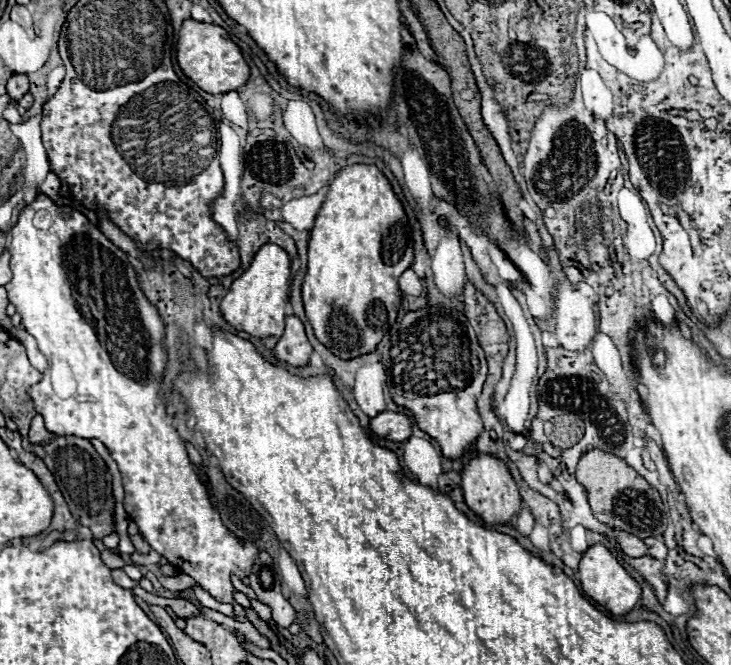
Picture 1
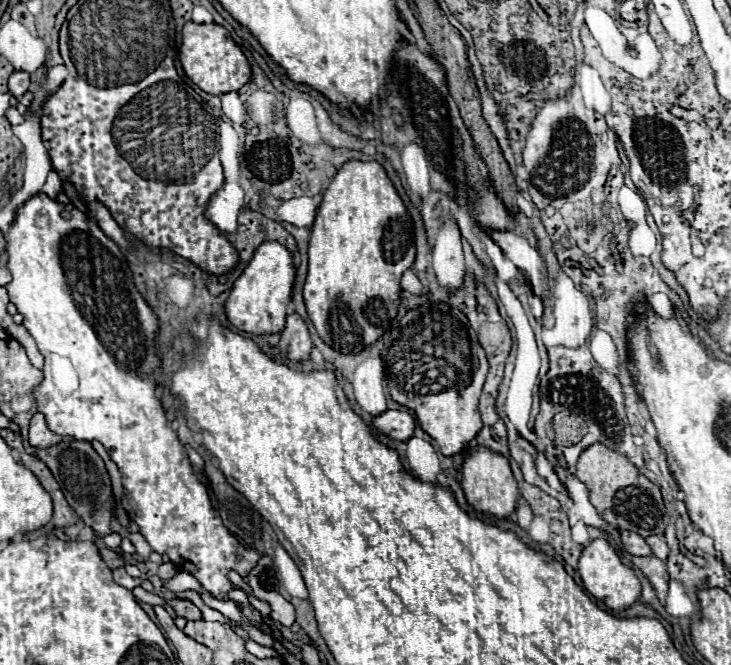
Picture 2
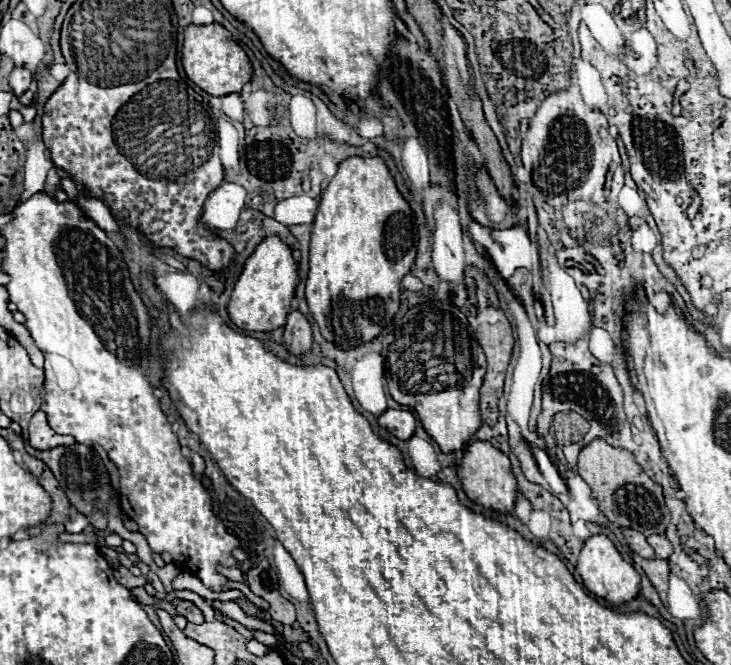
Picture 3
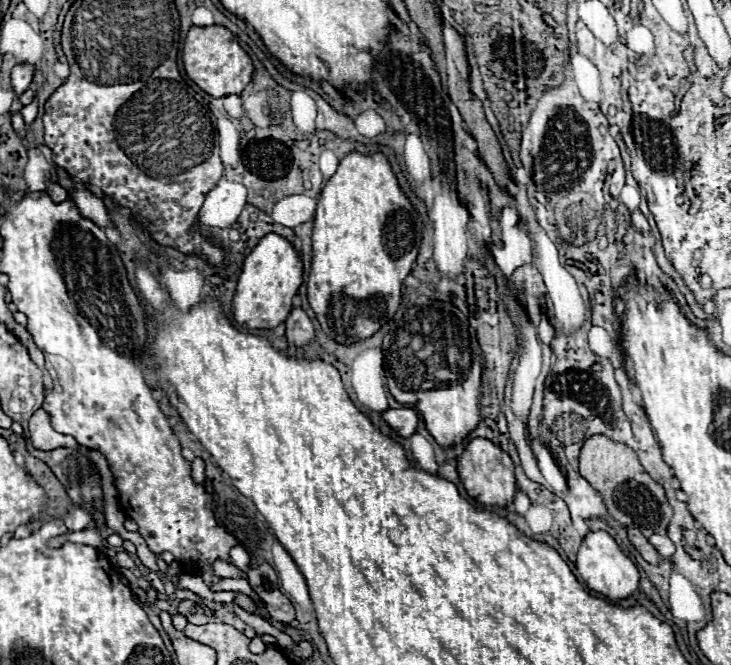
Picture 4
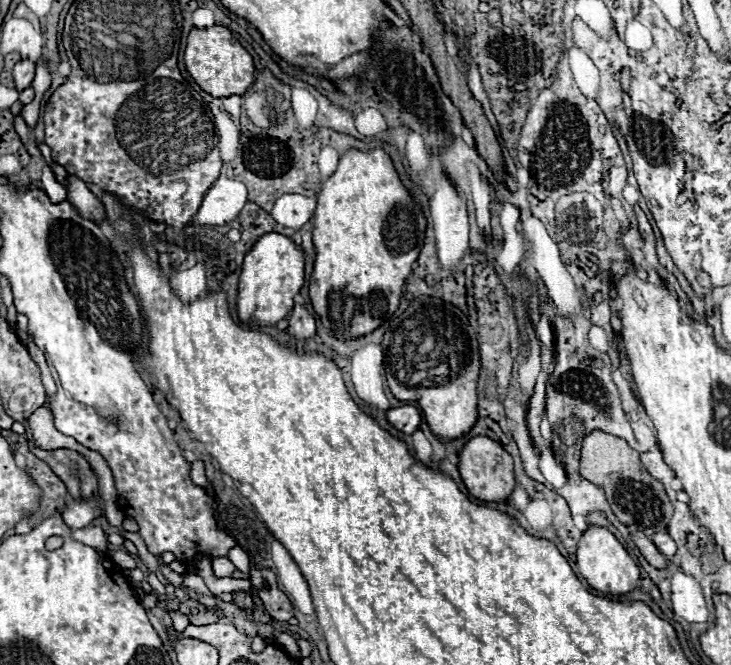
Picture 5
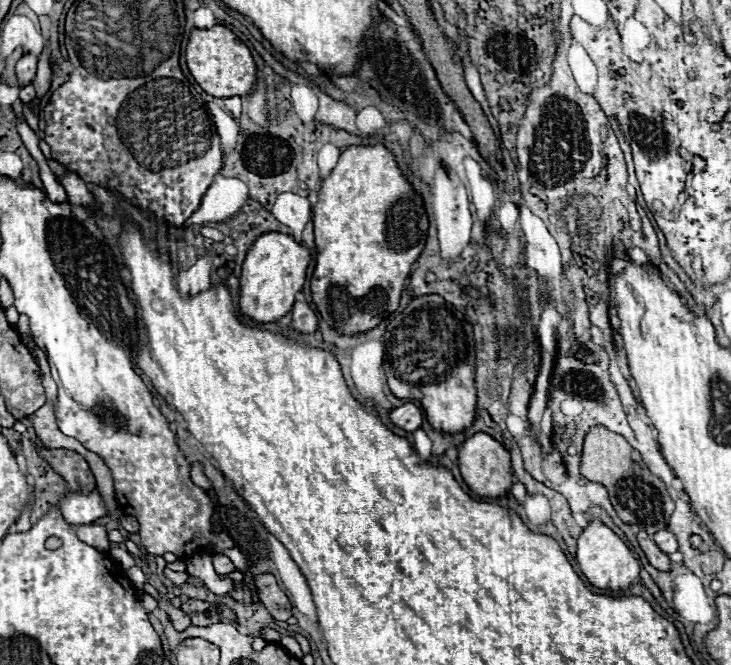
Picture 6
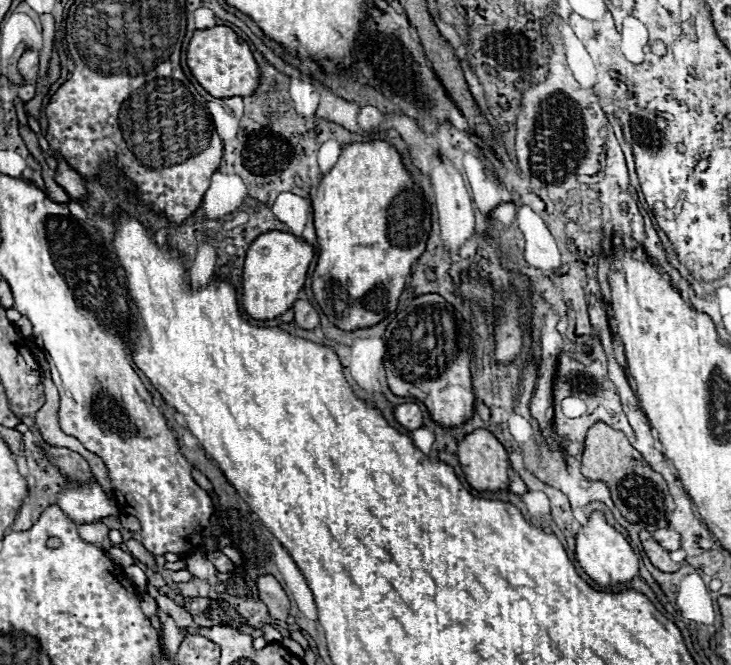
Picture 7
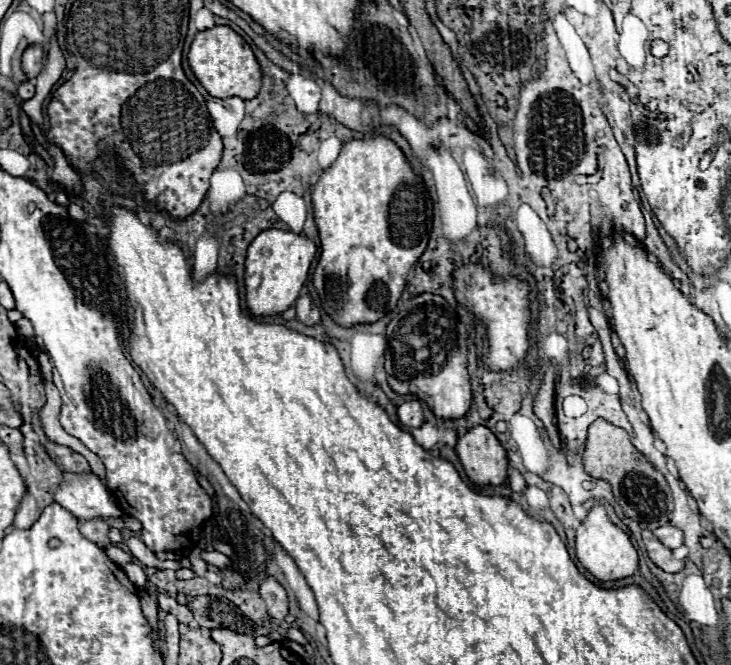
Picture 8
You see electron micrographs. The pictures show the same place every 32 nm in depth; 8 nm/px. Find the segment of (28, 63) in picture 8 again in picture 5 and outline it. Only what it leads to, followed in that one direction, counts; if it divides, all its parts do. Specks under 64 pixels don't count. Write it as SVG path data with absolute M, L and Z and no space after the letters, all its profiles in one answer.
M28 58L20 60L14 66L14 82L16 82L18 90L24 90L30 86L30 82L34 80L34 70L36 70L36 62L28 60Z

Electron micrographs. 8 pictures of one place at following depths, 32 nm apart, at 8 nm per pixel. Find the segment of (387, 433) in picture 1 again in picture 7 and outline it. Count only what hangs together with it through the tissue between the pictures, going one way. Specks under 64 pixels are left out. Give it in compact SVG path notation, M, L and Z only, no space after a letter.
M416 402L396 406L394 418L396 418L398 424L402 424L408 430L414 430L414 428L422 426L422 410L420 410L420 406Z

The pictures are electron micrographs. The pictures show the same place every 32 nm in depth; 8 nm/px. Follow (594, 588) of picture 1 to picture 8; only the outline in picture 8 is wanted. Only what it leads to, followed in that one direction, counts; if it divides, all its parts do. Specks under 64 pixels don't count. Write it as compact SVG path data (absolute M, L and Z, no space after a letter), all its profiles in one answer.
M596 504L582 520L580 528L576 530L576 554L582 566L600 582L628 578L638 572L638 554L630 542L630 534L618 528L610 518L604 506Z

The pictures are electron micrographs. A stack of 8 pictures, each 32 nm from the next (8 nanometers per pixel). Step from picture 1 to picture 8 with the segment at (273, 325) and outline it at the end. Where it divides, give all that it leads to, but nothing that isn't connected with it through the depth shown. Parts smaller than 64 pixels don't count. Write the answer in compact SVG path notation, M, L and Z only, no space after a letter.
M264 230L260 232L246 256L246 304L254 316L274 316L284 312L292 302L296 302L304 282L308 280L308 270L318 252L318 246L312 238L296 234L290 230Z

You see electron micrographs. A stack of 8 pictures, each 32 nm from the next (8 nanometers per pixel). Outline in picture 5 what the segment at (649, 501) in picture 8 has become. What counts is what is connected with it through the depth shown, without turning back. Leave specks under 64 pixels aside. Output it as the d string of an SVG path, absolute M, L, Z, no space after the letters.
M592 430L584 438L580 474L592 484L606 490L606 498L620 522L626 526L638 526L642 532L652 536L654 532L662 532L668 526L670 516L674 514L674 506L664 490L664 484L650 476L650 472L640 462L640 454L632 450L626 440L612 436L602 430Z

